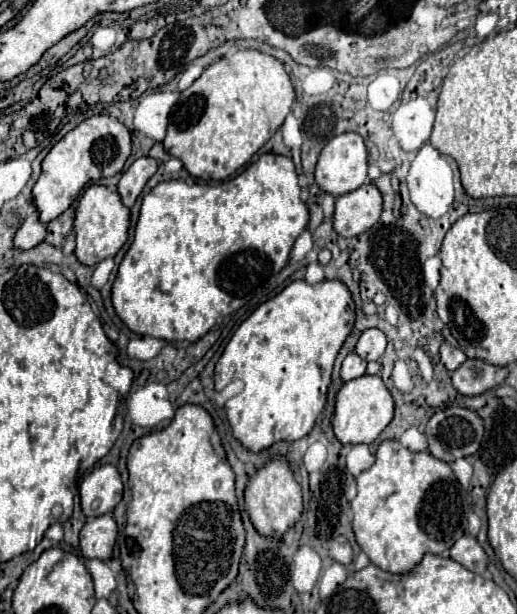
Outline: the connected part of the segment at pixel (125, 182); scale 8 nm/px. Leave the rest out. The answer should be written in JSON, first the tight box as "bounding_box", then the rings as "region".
{"bounding_box":[117,156,159,206],"region":[[[143,156],[143,158],[137,158],[121,176],[119,184],[117,184],[117,192],[123,200],[125,206],[133,206],[135,200],[139,198],[139,194],[143,192],[143,186],[147,184],[147,180],[157,172],[157,166],[159,162],[149,158],[149,156]]]}

